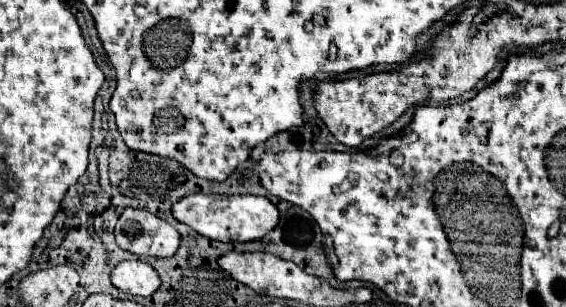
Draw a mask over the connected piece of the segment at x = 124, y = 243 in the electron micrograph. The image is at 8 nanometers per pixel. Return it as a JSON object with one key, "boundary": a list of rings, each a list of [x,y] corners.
{"boundary":[[[124,208],[114,232],[118,246],[138,256],[166,258],[174,256],[180,246],[180,234],[174,226],[138,208]]]}

